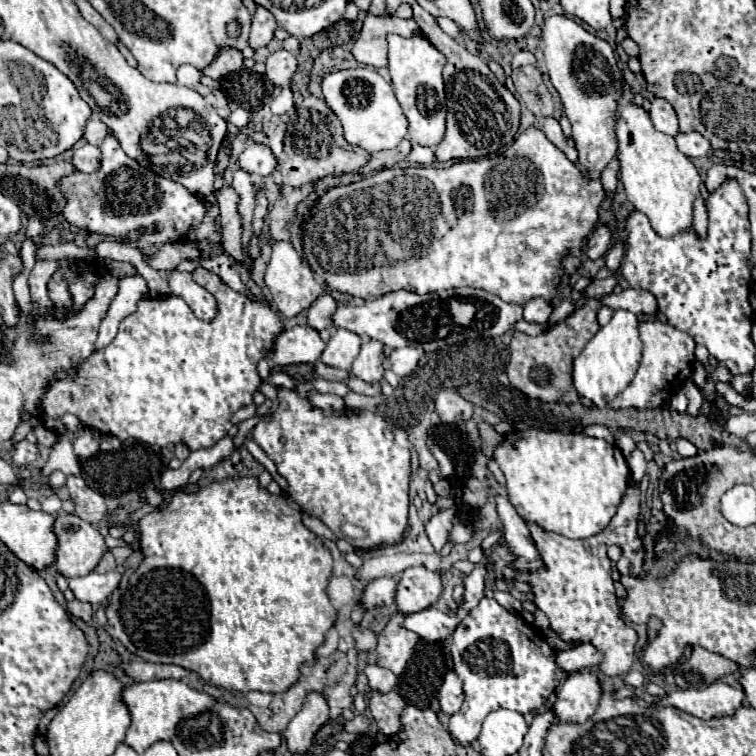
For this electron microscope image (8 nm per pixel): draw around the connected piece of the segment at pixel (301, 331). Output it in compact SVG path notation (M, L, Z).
M293 326L283 330L275 346L271 350L271 360L277 366L289 366L289 364L301 364L301 362L317 362L321 352L325 348L325 342L319 338L319 332L311 326Z

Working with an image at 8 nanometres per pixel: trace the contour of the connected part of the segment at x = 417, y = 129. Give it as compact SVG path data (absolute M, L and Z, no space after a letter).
M389 36L389 70L395 86L395 96L409 120L409 138L421 146L435 148L445 136L445 90L441 70L445 56L423 36L413 38Z

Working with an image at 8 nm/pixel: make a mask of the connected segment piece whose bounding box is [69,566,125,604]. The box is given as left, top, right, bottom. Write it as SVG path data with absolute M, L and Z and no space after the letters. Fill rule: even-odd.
M117 566L109 574L89 572L79 578L69 578L69 588L73 590L75 598L79 598L83 602L103 604L109 598L109 594L119 586L123 572L125 572L125 566Z

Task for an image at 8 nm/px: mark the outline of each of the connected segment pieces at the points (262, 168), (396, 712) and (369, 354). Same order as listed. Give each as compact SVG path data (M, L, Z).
M253 144L239 156L239 166L249 174L269 176L277 168L277 158L267 144Z
M371 692L369 710L383 734L393 736L401 730L399 716L401 716L403 708L405 708L405 700L397 692L389 692L389 694Z
M367 340L361 346L357 360L353 362L353 374L365 382L383 378L383 344L379 340Z

